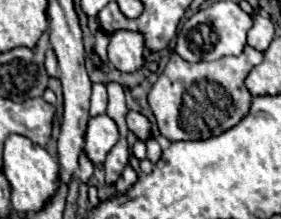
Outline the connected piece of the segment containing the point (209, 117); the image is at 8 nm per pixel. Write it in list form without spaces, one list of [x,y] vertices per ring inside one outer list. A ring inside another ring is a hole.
[[[246,46],[240,56],[224,56],[214,62],[190,64],[172,52],[166,68],[148,94],[150,108],[162,136],[172,142],[218,136],[236,126],[250,110],[250,92],[244,86],[250,70],[262,62],[262,52]]]

